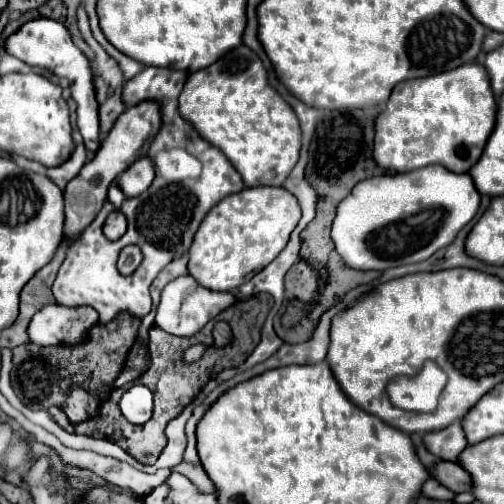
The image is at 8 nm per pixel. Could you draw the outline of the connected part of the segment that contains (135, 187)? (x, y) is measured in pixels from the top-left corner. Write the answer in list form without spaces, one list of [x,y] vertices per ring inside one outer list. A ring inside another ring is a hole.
[[[139,158],[137,162],[133,162],[133,166],[129,166],[129,170],[125,170],[119,176],[119,188],[123,190],[123,194],[127,198],[139,196],[141,192],[145,192],[149,188],[149,184],[153,182],[155,170],[149,158]]]

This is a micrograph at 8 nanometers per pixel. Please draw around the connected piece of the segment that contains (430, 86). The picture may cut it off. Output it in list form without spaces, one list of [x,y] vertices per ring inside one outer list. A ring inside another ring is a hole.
[[[477,62],[449,72],[405,80],[397,84],[375,120],[373,158],[393,172],[411,172],[429,164],[441,164],[455,174],[467,172],[481,156],[493,130],[495,96],[489,90],[485,68]]]

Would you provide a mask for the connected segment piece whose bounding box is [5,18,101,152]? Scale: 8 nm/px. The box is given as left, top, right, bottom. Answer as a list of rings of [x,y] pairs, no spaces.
[[[37,18],[31,22],[25,22],[15,34],[11,34],[5,42],[7,54],[19,58],[21,62],[29,66],[39,66],[45,70],[51,70],[59,78],[69,80],[71,88],[71,98],[77,102],[77,128],[83,136],[85,148],[89,152],[95,152],[101,144],[99,140],[99,118],[97,118],[97,100],[95,100],[95,90],[93,90],[93,72],[89,60],[83,56],[83,52],[73,44],[67,28],[51,18]]]

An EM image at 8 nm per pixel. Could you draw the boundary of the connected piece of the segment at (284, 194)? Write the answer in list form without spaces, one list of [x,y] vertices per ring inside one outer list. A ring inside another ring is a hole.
[[[243,188],[223,198],[203,218],[189,248],[189,274],[205,288],[231,292],[239,288],[249,274],[263,270],[287,244],[289,234],[301,218],[297,198],[283,188]]]

